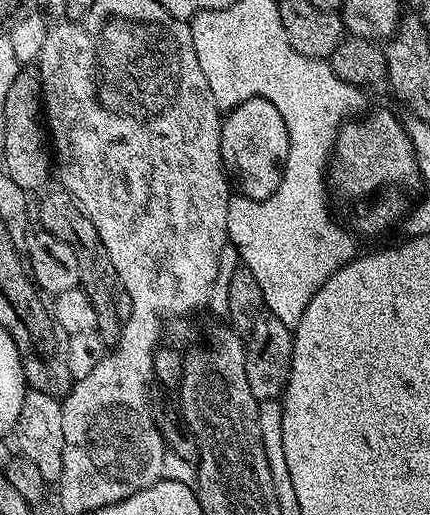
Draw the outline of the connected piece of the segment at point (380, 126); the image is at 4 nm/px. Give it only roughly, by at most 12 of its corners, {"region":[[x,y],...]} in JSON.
{"region":[[390,109],[337,130],[329,188],[354,203],[414,181],[414,153]]}

